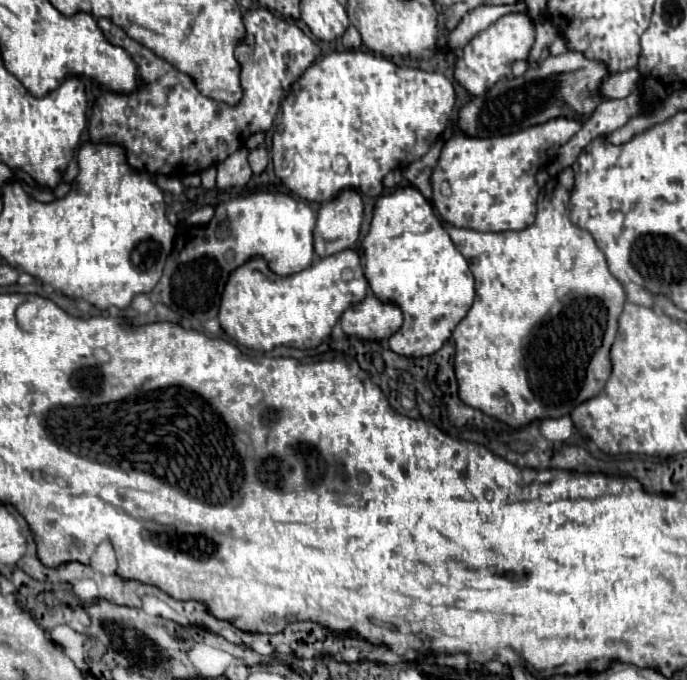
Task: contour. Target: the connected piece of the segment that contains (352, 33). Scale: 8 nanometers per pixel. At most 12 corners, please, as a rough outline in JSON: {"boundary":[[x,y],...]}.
{"boundary":[[348,27],[342,45],[350,51],[358,51],[362,45],[356,27]]}

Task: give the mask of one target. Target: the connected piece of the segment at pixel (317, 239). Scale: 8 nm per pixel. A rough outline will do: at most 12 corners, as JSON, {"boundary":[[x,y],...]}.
{"boundary":[[346,189],[318,211],[318,259],[354,249],[364,217],[359,191]]}

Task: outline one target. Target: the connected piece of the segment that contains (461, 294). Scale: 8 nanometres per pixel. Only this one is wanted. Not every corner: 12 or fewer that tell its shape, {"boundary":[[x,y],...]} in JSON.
{"boundary":[[414,187],[376,201],[370,291],[388,347],[436,353],[474,301],[462,253]]}

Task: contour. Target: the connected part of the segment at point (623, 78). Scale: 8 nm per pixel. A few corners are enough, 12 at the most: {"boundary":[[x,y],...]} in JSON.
{"boundary":[[636,69],[612,73],[600,85],[600,95],[626,99],[638,87]]}

